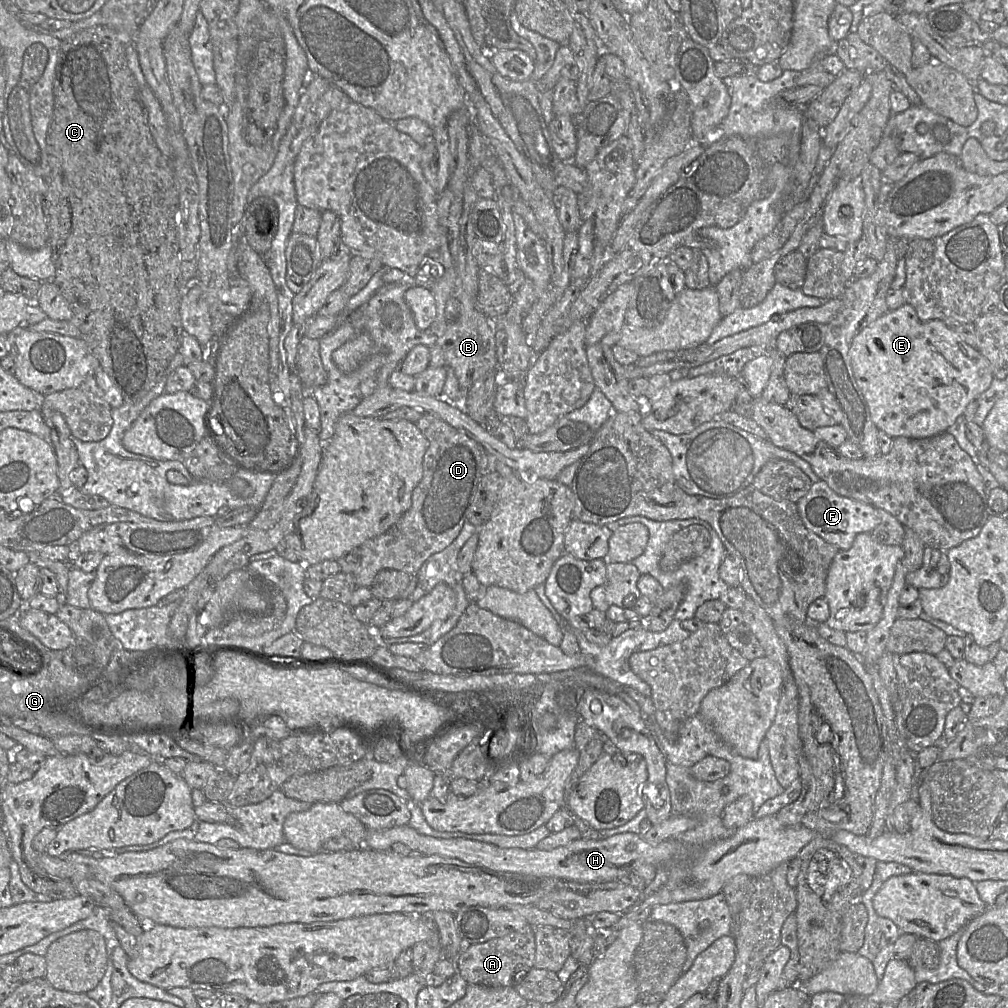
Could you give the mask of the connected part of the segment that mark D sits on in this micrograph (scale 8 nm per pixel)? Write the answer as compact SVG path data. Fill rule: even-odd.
M424 413L415 424L428 441L422 462L422 478L412 491L409 509L401 518L384 533L367 539L358 548L360 564L353 573L356 587L370 587L375 575L382 569L394 569L414 575L429 556L447 547L459 534L477 483L487 470L489 456L485 449L438 416Z

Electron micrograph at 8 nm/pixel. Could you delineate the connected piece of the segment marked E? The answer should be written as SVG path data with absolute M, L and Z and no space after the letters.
M908 303L889 310L863 328L853 339L849 356L855 380L867 402L873 423L892 439L899 436L927 438L946 432L964 414L969 402L987 390L994 379L989 360L979 350L964 342L943 321L921 321L914 307Z

